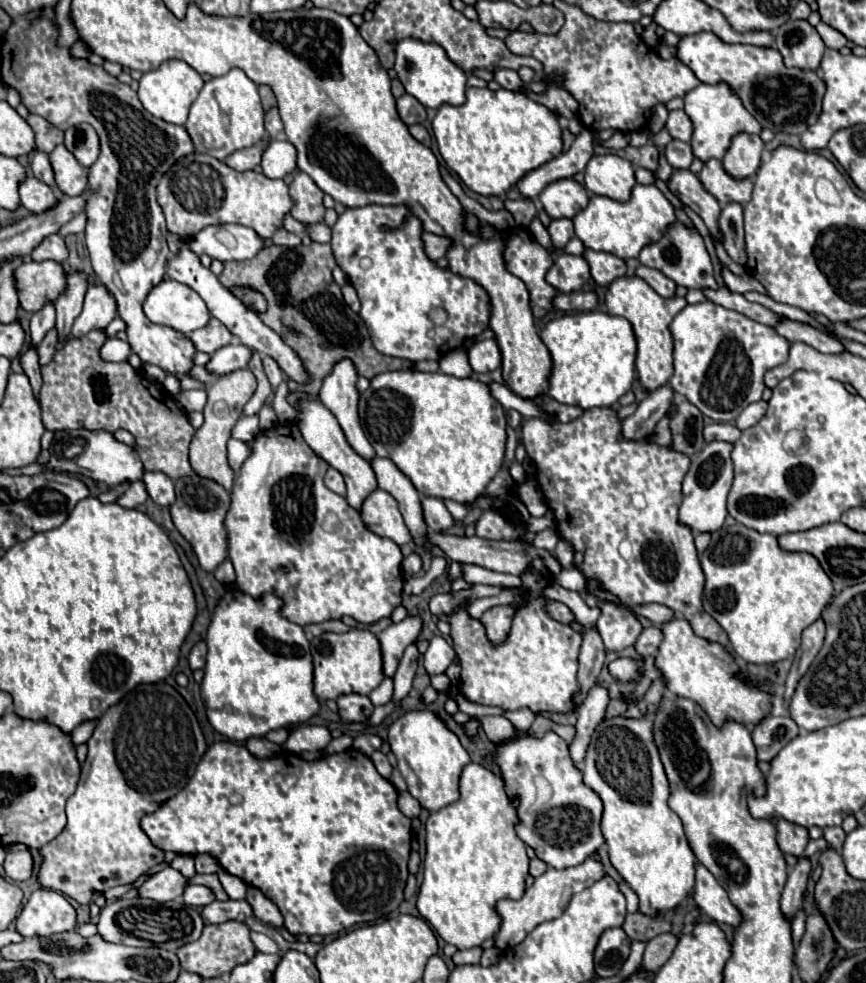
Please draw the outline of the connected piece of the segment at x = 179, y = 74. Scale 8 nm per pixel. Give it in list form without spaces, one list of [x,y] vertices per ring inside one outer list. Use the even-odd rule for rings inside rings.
[[[170,59],[170,61],[164,61],[158,69],[142,75],[140,87],[138,87],[138,99],[144,105],[144,109],[150,111],[152,115],[156,115],[168,123],[174,123],[174,125],[184,125],[184,121],[188,117],[188,109],[194,103],[194,99],[198,97],[202,85],[204,85],[204,81],[196,69],[192,69],[186,61]]]

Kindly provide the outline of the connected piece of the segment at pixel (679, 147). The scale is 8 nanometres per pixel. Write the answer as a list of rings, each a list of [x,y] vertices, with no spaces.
[[[672,139],[672,141],[666,145],[664,157],[666,157],[668,163],[670,163],[674,169],[688,169],[690,163],[692,163],[692,159],[694,159],[690,144],[676,141],[676,139]]]

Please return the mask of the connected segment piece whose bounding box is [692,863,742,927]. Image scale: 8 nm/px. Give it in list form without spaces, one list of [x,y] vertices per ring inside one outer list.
[[[696,863],[696,885],[692,891],[692,899],[696,901],[700,911],[712,917],[716,923],[728,923],[736,927],[742,919],[738,909],[730,903],[724,887],[702,863]]]

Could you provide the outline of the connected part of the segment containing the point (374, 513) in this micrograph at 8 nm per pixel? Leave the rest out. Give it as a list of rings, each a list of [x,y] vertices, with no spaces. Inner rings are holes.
[[[376,489],[362,505],[362,519],[366,521],[368,529],[372,529],[380,537],[388,537],[398,545],[404,545],[412,541],[408,527],[404,525],[404,519],[398,511],[396,499],[382,491]]]

